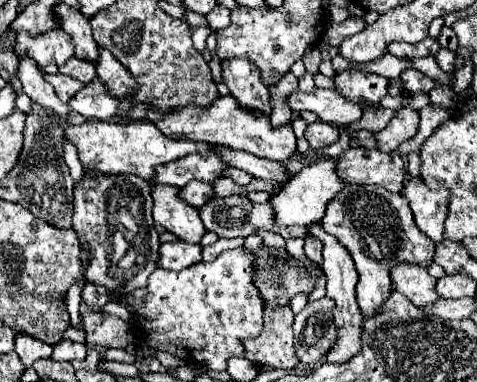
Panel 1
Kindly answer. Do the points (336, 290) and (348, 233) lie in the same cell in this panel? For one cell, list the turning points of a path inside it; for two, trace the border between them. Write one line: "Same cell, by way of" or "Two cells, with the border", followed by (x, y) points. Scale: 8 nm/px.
Two cells, with the border (329, 233), (334, 235), (338, 241), (342, 242), (342, 245), (348, 248), (354, 260), (359, 280)

